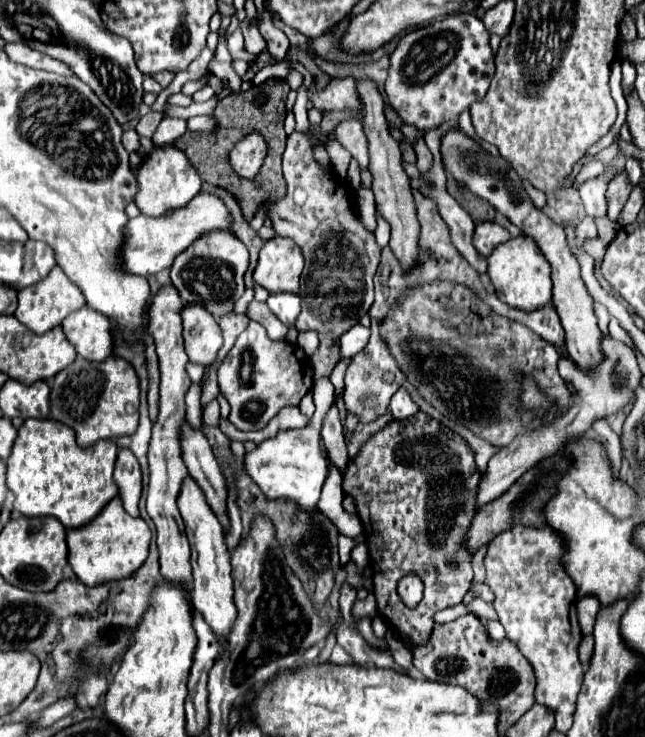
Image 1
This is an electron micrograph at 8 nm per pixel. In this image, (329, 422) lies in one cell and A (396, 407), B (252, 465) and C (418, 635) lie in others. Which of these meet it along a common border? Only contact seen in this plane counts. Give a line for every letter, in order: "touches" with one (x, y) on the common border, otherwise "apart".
A: apart
B: touches (321, 428)
C: touches (346, 465)

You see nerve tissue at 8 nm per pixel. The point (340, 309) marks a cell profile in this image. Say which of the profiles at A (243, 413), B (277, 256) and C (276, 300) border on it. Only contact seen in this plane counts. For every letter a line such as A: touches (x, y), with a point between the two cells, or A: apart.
A: touches (309, 370)
B: touches (302, 254)
C: touches (300, 309)

